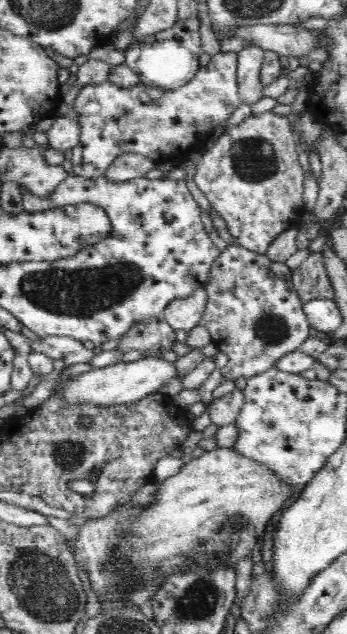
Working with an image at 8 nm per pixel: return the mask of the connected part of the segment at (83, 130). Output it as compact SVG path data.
M232 52L215 54L207 65L198 69L193 78L176 89L155 88L141 81L131 88L120 87L108 80L80 89L74 101L75 110L81 115L77 119L80 139L73 147L73 156L70 160L74 173L86 179L103 176L108 166L122 153L139 153L150 161L174 162L179 165L188 160L190 153L203 151L205 142L214 136L216 127L228 121L230 115L242 103L238 92L237 57L238 53Z

